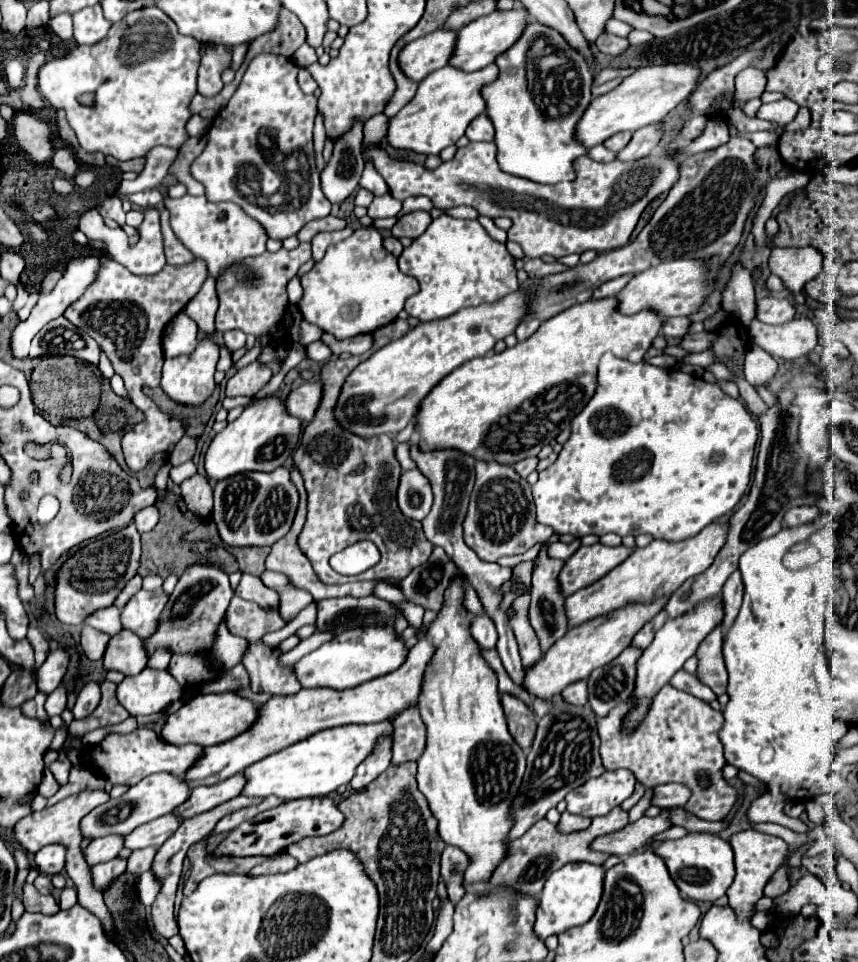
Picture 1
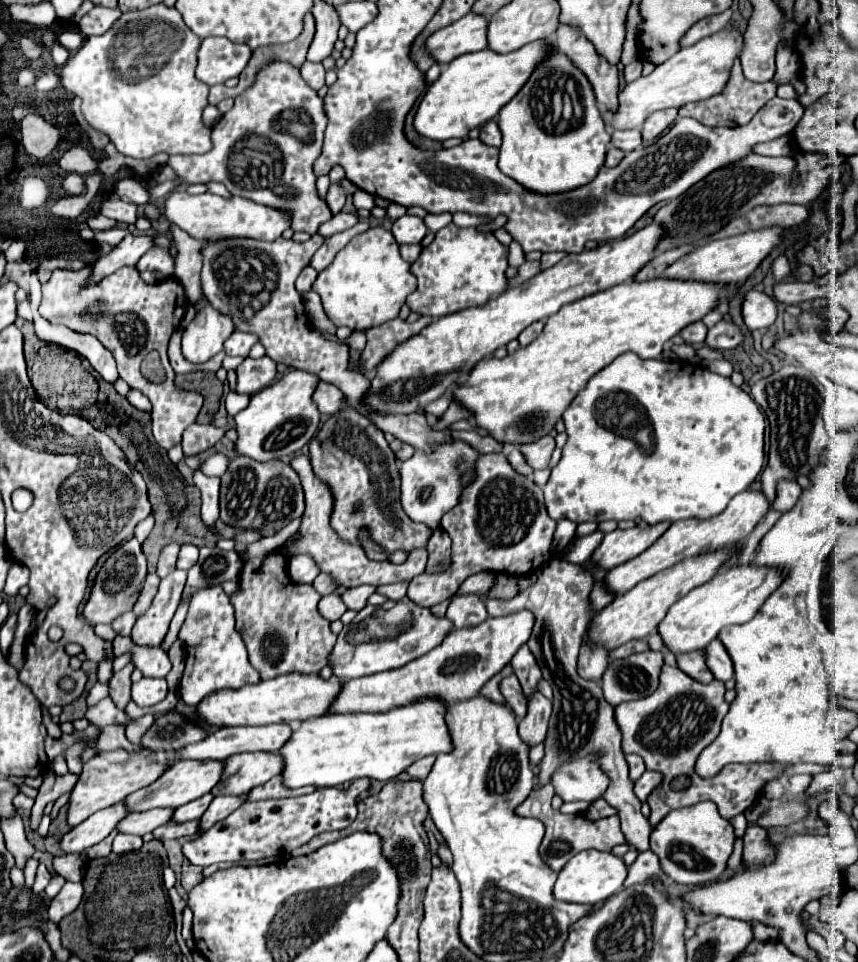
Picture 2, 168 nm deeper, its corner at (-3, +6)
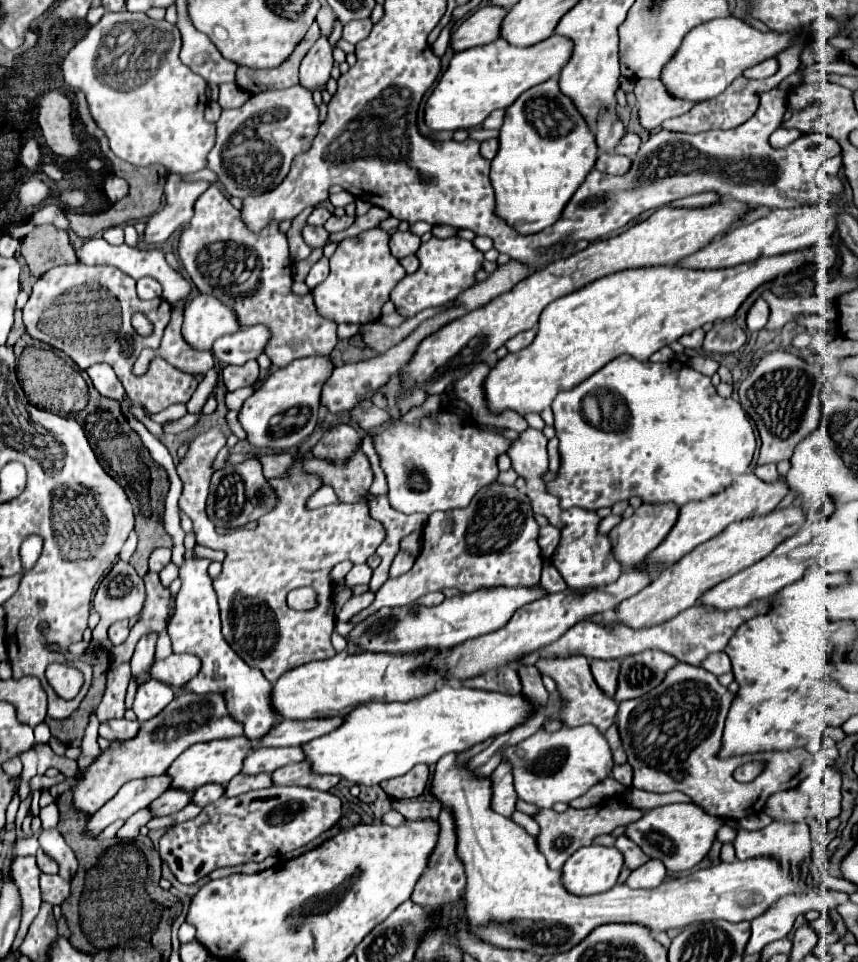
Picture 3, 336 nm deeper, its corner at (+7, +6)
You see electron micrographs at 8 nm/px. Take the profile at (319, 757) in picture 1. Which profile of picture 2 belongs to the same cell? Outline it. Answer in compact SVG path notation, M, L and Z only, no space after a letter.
M421 699L385 713L325 715L309 719L301 723L277 751L283 757L281 781L287 789L305 785L337 787L359 777L391 781L415 759L451 751L451 737L443 721L445 709L447 705L435 699Z

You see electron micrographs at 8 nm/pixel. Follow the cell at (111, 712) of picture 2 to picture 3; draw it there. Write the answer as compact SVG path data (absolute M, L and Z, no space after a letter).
M115 719L109 723L103 723L99 727L99 735L107 741L129 741L133 735L139 733L141 723L139 721L127 721L127 719Z

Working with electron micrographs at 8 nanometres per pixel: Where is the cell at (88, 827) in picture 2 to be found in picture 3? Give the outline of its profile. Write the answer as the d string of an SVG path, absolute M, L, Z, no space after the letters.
M167 773L157 777L133 779L125 783L125 787L121 787L121 791L113 799L109 799L109 803L105 803L97 813L93 813L93 819L89 819L87 833L99 835L113 821L129 819L141 807L151 805L169 787L171 787L171 777Z

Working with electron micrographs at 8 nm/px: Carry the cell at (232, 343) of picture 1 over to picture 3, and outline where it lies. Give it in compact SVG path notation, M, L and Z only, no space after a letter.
M253 325L217 339L213 355L227 365L245 365L249 359L257 359L265 351L269 339L271 331L265 325Z

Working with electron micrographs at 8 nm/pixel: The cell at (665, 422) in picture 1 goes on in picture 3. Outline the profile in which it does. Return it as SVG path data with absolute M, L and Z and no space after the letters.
M621 355L573 389L561 391L551 409L555 413L561 469L557 479L549 483L549 493L561 499L563 509L583 507L597 511L635 495L645 503L673 501L677 505L705 499L745 473L757 447L753 427L741 405L733 399L721 399L707 375L677 359L651 363Z

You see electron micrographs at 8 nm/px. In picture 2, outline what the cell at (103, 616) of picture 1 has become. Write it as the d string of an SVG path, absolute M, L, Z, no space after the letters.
M127 611L127 613L119 615L119 617L111 623L111 627L113 627L113 631L117 631L117 635L129 635L133 623L135 623L135 615L133 615L131 611Z

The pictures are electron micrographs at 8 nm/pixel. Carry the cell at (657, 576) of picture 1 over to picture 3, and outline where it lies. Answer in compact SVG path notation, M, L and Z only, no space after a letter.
M753 473L739 475L737 481L733 481L733 485L727 487L725 491L721 491L717 495L711 495L709 499L685 503L681 507L681 513L679 513L679 519L677 519L675 527L671 529L667 539L657 547L657 551L653 551L649 557L673 559L673 563L677 563L681 557L691 553L697 545L701 545L701 543L713 539L715 535L719 535L729 523L769 513L771 509L775 509L779 505L779 501L787 495L787 491L789 491L789 485L787 485L785 479L761 481Z

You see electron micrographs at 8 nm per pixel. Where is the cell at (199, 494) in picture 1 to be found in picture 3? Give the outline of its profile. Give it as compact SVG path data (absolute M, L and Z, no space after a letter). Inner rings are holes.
M213 427L205 433L201 433L199 437L195 437L195 441L189 447L187 457L177 465L177 475L183 481L183 495L179 499L179 509L193 521L193 531L197 535L197 545L203 547L213 547L213 549L223 549L227 551L227 557L223 561L223 571L217 579L213 579L213 589L217 593L217 601L219 601L219 611L221 611L221 625L223 625L223 637L225 641L233 647L233 651L251 667L261 669L261 673L267 677L269 683L275 683L283 673L317 661L317 659L331 659L337 651L331 645L331 633L335 627L335 615L329 613L331 607L331 595L333 595L333 579L329 577L333 565L349 559L349 561L367 561L367 557L371 557L377 547L383 543L385 539L385 527L381 521L375 521L369 517L369 509L367 505L361 503L339 503L339 505L327 505L321 509L313 509L309 511L305 507L307 499L321 489L321 479L317 475L311 475L303 469L301 461L305 459L307 451L321 439L323 431L317 429L305 443L301 443L299 451L297 451L297 459L295 463L289 467L289 471L279 477L279 479L267 479L267 483L273 487L275 495L277 495L277 505L269 515L263 515L257 523L255 529L245 529L239 527L235 529L237 533L227 533L227 535L219 535L213 527L213 523L209 521L209 517L205 515L205 499L209 493L209 481L213 475L213 459L217 457L217 453L225 447L227 437L219 427ZM303 585L311 585L317 595L319 595L319 607L315 611L295 611L287 607L287 593L291 589L303 587Z

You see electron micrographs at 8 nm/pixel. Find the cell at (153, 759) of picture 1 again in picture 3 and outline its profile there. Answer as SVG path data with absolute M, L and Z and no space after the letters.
M325 717L325 719L283 719L273 731L269 731L269 739L263 739L255 747L287 747L287 745L303 745L311 739L327 735L343 725L345 717Z

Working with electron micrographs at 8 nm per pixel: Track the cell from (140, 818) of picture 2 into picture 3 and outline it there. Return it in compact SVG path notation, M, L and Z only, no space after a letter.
M169 789L165 791L165 795L161 795L161 799L157 799L157 803L151 803L153 811L157 811L157 817L169 815L169 813L177 813L183 807L187 807L193 799L191 791L185 789Z

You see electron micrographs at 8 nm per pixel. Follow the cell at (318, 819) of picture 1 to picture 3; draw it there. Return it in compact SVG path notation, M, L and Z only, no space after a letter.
M269 787L237 797L221 797L185 823L173 825L159 839L159 857L185 885L195 885L219 867L263 861L307 845L341 819L341 801L333 793L303 787Z

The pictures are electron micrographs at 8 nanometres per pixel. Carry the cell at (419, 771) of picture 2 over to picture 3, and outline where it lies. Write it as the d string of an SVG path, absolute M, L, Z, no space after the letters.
M421 765L421 767L413 767L409 773L397 779L389 779L381 783L381 789L397 799L413 799L419 797L427 789L427 785L429 785L429 767Z

